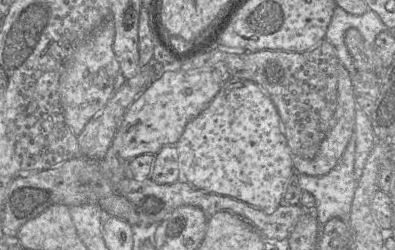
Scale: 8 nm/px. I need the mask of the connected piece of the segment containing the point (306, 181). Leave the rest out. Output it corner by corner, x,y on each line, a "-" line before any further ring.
353,133
337,165
326,175
299,174
303,191
311,193
316,200
314,213
320,229
331,218
350,221
351,205
357,187
354,173
356,137

